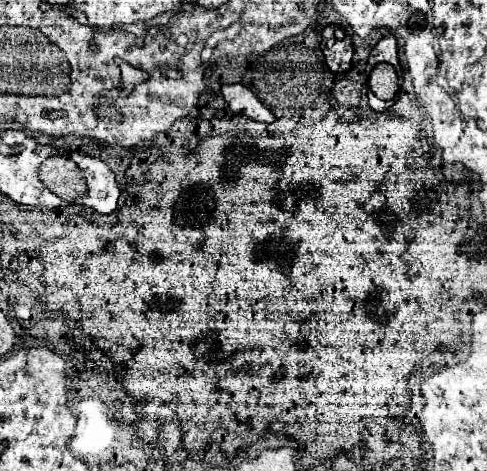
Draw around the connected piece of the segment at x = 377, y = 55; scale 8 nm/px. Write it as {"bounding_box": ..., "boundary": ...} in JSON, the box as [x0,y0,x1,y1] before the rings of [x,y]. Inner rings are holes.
{"bounding_box":[367,34,399,70],"boundary":[[[391,34],[383,36],[383,38],[375,44],[375,48],[371,50],[371,56],[369,56],[369,60],[367,60],[369,68],[373,68],[373,66],[379,64],[379,62],[387,62],[387,64],[391,64],[391,66],[395,66],[395,68],[399,70],[397,42],[395,42],[395,38],[393,38]]]}

